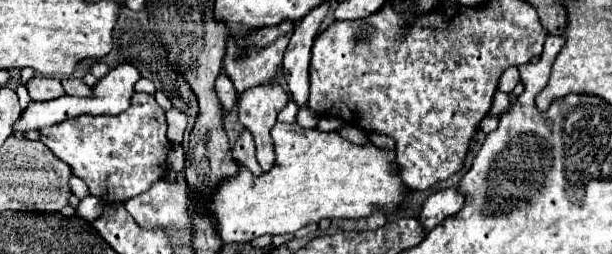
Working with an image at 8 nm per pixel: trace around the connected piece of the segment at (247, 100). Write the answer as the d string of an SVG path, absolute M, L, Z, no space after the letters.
M263 85L247 89L239 95L239 121L255 135L257 161L263 169L271 167L275 155L269 131L277 121L277 113L287 105L289 97L279 85Z

